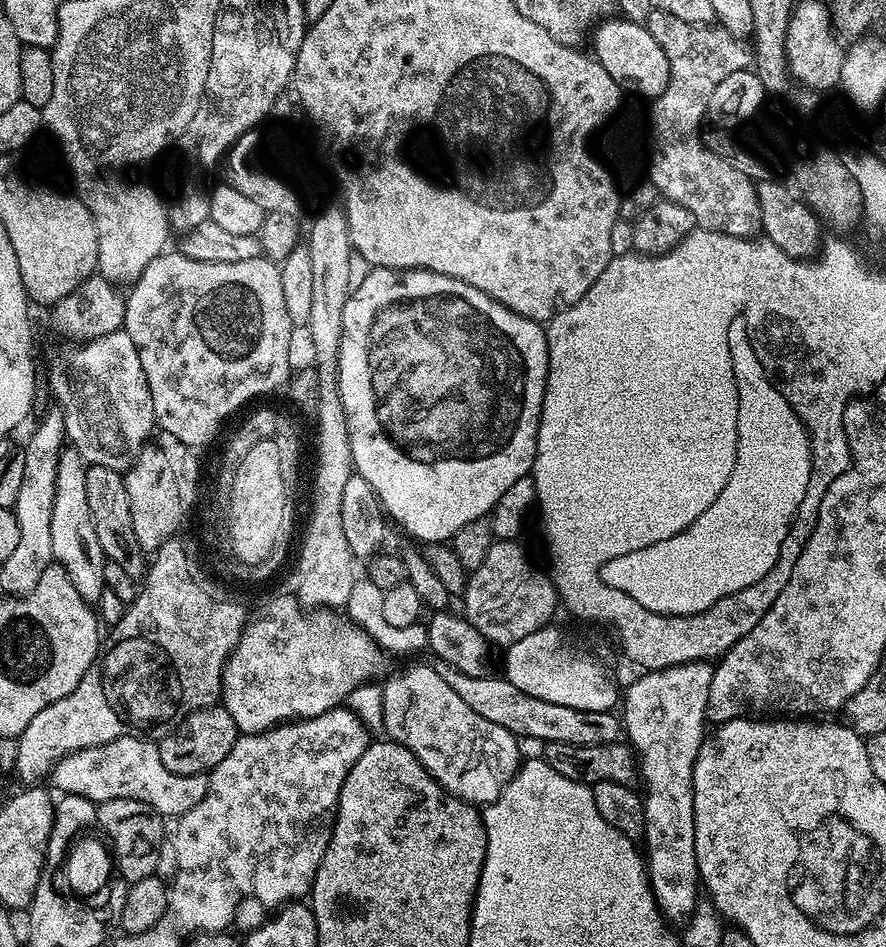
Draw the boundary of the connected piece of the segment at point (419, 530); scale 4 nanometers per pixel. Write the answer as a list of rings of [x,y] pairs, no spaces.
[[[376,266],[368,271],[372,272],[366,273],[364,281],[361,284],[359,281],[351,289],[348,300],[345,302],[345,308],[342,310],[341,322],[338,383],[340,386],[340,404],[344,407],[344,417],[348,423],[352,466],[355,475],[366,478],[366,482],[370,482],[370,486],[374,486],[376,497],[380,499],[385,513],[393,521],[396,519],[414,539],[420,540],[419,542],[448,542],[451,541],[455,532],[462,530],[462,526],[466,526],[466,522],[485,519],[498,502],[498,498],[502,498],[502,494],[506,494],[506,490],[510,490],[510,486],[514,486],[514,482],[518,482],[518,478],[527,476],[532,471],[532,467],[536,461],[536,443],[538,442],[538,430],[540,429],[540,415],[542,414],[542,406],[544,405],[544,391],[548,389],[548,337],[545,329],[537,321],[526,318],[522,314],[518,314],[514,310],[502,306],[494,298],[487,296],[482,290],[478,290],[458,278],[432,272],[429,268],[382,268]]]

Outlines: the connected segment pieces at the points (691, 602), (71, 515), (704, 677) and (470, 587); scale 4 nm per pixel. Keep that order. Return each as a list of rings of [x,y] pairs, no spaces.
[[[745,317],[730,326],[728,340],[730,358],[734,360],[736,373],[739,373],[742,394],[736,461],[729,481],[713,504],[703,510],[689,528],[674,534],[668,541],[656,542],[652,546],[638,546],[629,552],[612,556],[600,567],[601,581],[606,582],[607,586],[624,591],[646,610],[660,615],[694,615],[714,606],[719,599],[747,588],[752,580],[756,580],[772,564],[781,536],[784,536],[787,528],[788,518],[796,504],[799,504],[801,492],[804,492],[804,485],[810,486],[810,433],[799,412],[795,412],[791,402],[784,397],[783,391],[776,384],[776,387],[772,385],[773,377],[757,352],[751,334],[747,332]]]
[[[68,446],[58,458],[54,518],[50,518],[50,530],[54,538],[52,554],[55,563],[62,565],[70,574],[78,594],[82,594],[87,604],[95,605],[100,592],[105,588],[100,567],[105,563],[106,557],[98,542],[98,534],[94,532],[94,518],[90,514],[90,502],[86,498],[86,460],[80,456],[83,456],[81,449]]]
[[[708,660],[688,661],[685,664],[672,665],[669,668],[654,669],[645,671],[644,676],[640,676],[628,688],[628,693],[623,693],[622,708],[624,704],[624,714],[622,713],[623,731],[626,733],[627,743],[630,745],[635,759],[638,761],[638,776],[644,779],[644,792],[642,791],[642,803],[644,806],[644,835],[642,837],[643,847],[646,849],[646,867],[648,869],[648,882],[652,886],[652,893],[656,899],[656,905],[660,908],[660,915],[665,921],[672,920],[687,921],[695,910],[698,897],[696,895],[702,892],[702,881],[700,878],[700,868],[696,864],[696,851],[694,850],[694,766],[706,739],[704,732],[704,720],[708,711],[708,699],[710,698],[710,682],[714,668]]]
[[[514,540],[493,542],[482,566],[470,573],[464,586],[463,615],[493,645],[507,646],[526,638],[526,634],[534,634],[553,619],[552,611],[558,608],[551,575],[543,567],[532,565],[522,545]]]

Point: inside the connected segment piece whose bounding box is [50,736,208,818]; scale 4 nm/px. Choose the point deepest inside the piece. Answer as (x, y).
(130, 767)

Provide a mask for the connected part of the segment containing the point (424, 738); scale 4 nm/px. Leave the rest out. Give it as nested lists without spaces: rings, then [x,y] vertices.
[[[431,663],[408,664],[390,676],[382,684],[383,731],[387,739],[410,749],[451,796],[473,806],[494,803],[521,766],[521,741],[510,730],[498,726],[498,722],[482,718],[482,714],[458,698]]]

